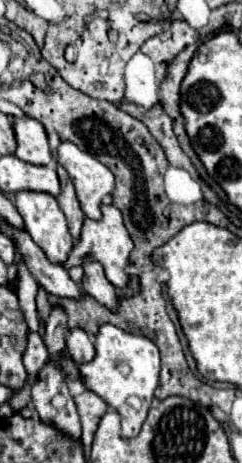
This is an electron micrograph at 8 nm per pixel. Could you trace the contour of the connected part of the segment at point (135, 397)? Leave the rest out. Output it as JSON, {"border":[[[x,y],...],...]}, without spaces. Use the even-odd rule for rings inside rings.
{"border":[[[104,324],[96,334],[96,358],[80,366],[84,386],[96,392],[108,406],[112,406],[122,416],[122,436],[132,438],[140,432],[148,410],[154,400],[160,376],[160,352],[152,340],[146,336],[134,336],[124,332],[118,326]],[[122,366],[128,366],[128,372],[122,372]]]}

